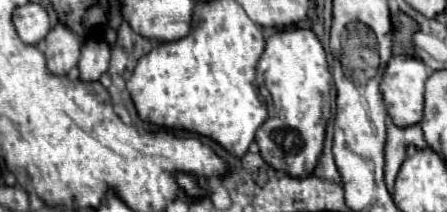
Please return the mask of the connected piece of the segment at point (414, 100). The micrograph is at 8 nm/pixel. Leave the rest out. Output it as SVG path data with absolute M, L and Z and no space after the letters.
M407 55L391 57L387 71L383 75L383 81L381 81L381 93L383 93L387 113L397 127L411 127L421 121L423 103L425 103L423 93L425 93L427 79L429 79L429 69L425 67L425 63L421 59L407 57Z

